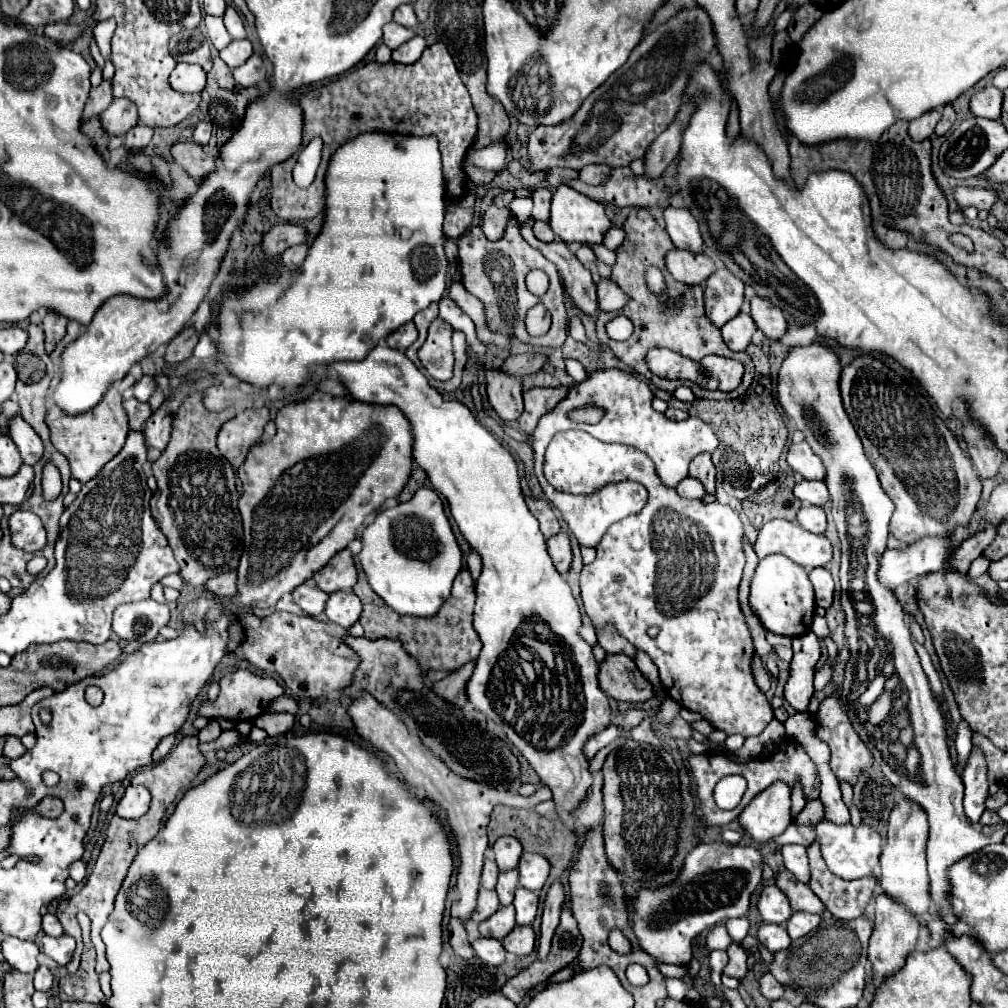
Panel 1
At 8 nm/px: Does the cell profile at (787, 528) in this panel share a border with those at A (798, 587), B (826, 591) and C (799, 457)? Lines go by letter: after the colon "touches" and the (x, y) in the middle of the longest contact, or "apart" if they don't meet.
A: touches (786, 557)
B: touches (817, 567)
C: apart

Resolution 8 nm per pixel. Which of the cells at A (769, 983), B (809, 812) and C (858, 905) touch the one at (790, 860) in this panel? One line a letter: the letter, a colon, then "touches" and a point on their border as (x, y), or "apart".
A: apart
B: apart
C: touches (808, 865)

